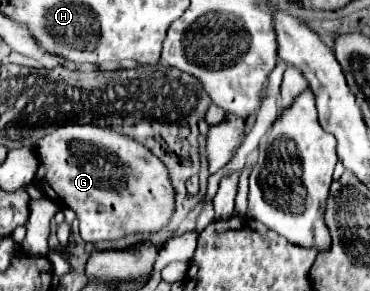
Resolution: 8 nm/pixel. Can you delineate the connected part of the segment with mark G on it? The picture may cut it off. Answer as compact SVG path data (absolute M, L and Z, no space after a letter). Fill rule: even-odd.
M66 124L52 134L36 142L36 156L40 168L36 172L34 184L54 202L60 202L72 208L80 220L80 236L86 242L100 240L120 240L130 234L154 234L166 228L174 214L174 196L176 190L170 182L168 168L164 162L158 162L144 144L118 134L112 128L98 124Z

